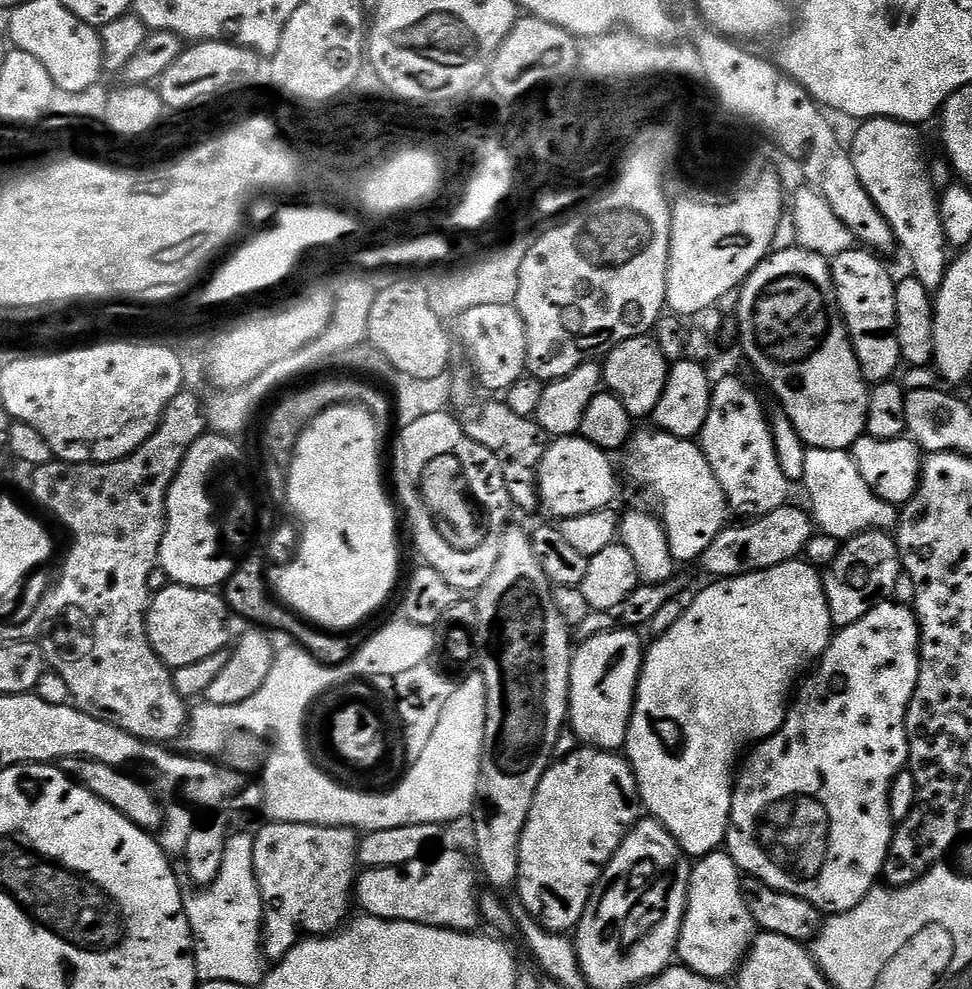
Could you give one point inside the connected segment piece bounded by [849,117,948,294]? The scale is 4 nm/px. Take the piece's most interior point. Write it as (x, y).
(886, 153)

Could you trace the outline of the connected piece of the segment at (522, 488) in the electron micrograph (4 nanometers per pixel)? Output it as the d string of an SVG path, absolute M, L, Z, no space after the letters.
M488 398L481 404L468 404L461 412L458 419L462 430L474 442L486 446L498 458L502 478L504 479L504 490L508 494L511 507L532 516L541 511L540 497L536 486L536 469L540 466L540 460L544 456L544 450L548 447L549 437L542 430L542 426L531 416L514 414L510 406L503 399Z

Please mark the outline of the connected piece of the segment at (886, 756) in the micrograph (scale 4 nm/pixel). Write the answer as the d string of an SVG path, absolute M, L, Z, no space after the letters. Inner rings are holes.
M904 602L877 604L861 620L854 622L848 628L839 629L833 635L831 644L824 651L815 668L816 673L808 681L805 679L799 685L794 699L784 713L784 721L779 730L755 745L739 765L732 789L732 813L728 819L726 851L730 858L734 858L741 873L747 874L751 879L766 882L766 886L790 894L794 898L802 898L822 914L835 914L854 910L854 906L858 906L858 902L866 898L868 891L877 887L892 845L894 821L888 805L888 787L898 773L905 771L908 762L906 714L910 706L910 698L914 694L914 686L918 682L920 669L920 624L916 621L915 611Z

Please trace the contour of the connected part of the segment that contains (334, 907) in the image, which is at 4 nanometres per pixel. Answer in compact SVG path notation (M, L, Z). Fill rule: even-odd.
M282 822L264 824L254 832L254 874L262 894L265 957L275 962L283 958L302 938L335 933L349 919L348 907L354 904L354 881L358 875L356 845L358 836L350 828L327 828L317 824Z

